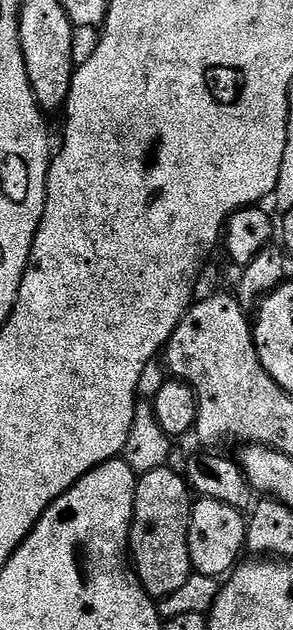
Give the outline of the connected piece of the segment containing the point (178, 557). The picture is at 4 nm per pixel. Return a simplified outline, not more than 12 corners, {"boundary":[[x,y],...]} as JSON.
{"boundary":[[162,467],[136,481],[130,563],[159,602],[194,571],[194,493]]}

